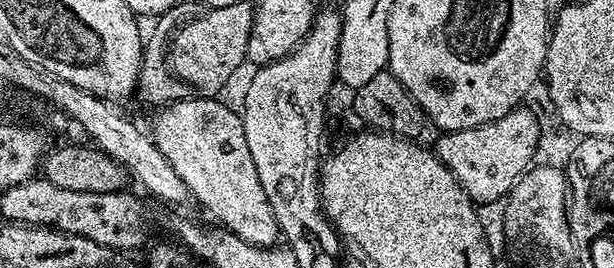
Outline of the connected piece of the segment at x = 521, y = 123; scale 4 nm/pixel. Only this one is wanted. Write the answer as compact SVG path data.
M513 109L501 116L501 120L493 120L477 128L440 133L439 139L433 143L435 155L445 168L449 168L449 172L453 172L457 184L461 184L472 202L480 204L506 199L515 181L532 165L541 128L534 112L523 109Z

